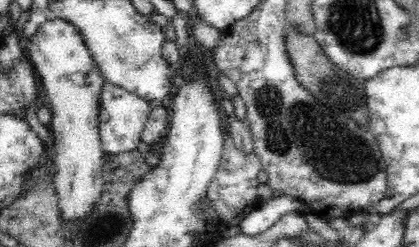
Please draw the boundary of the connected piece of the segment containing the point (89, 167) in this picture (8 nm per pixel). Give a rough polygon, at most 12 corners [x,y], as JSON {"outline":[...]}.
{"outline":[[43,22],[23,49],[53,114],[62,217],[102,197],[106,81],[77,26]]}

